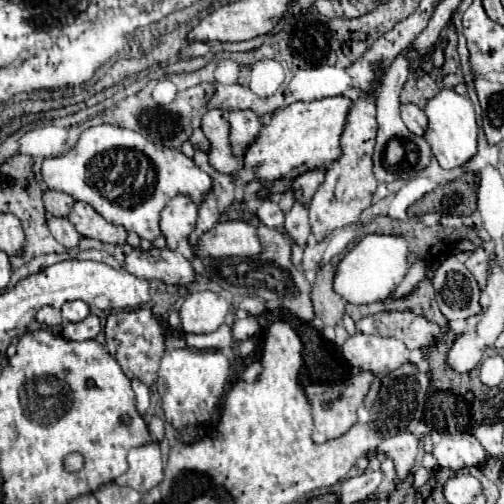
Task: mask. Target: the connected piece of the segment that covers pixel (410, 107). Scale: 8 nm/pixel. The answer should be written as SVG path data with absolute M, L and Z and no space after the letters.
M402 104L402 106L400 106L400 116L402 116L406 128L408 128L412 134L418 134L418 136L424 134L428 122L426 122L426 116L424 116L422 108L418 108L418 106L414 106L414 104Z

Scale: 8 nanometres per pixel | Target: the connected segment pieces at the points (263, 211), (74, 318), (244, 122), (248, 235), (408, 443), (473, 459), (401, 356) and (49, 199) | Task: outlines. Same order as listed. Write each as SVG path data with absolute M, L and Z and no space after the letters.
M270 198L262 200L260 208L256 210L256 216L258 216L258 220L260 220L264 226L268 226L268 228L280 228L280 226L284 226L284 212L282 212L280 206L278 206L274 200L270 200Z
M74 300L74 302L66 302L62 306L62 316L68 322L80 322L90 314L90 308L86 306L86 302L82 300Z
M232 110L230 112L230 142L238 160L242 160L246 148L256 138L262 122L252 110Z
M222 222L204 232L196 246L194 254L198 258L224 258L224 256L254 256L260 254L262 246L256 236L256 228L242 222Z
M398 434L398 436L384 438L380 442L378 452L394 458L394 464L398 470L398 482L402 482L408 476L410 468L414 466L414 460L418 454L418 444L420 444L420 438L414 434Z
M446 436L432 446L432 454L442 468L460 470L466 466L480 466L488 460L486 450L476 438Z
M366 334L350 336L340 346L340 354L346 358L350 366L368 370L376 376L388 374L390 370L396 370L408 360L406 346L402 346L402 342L398 342L396 338L366 336Z
M58 190L44 192L44 206L50 216L68 216L72 204L74 204L74 198L66 192L58 192Z

